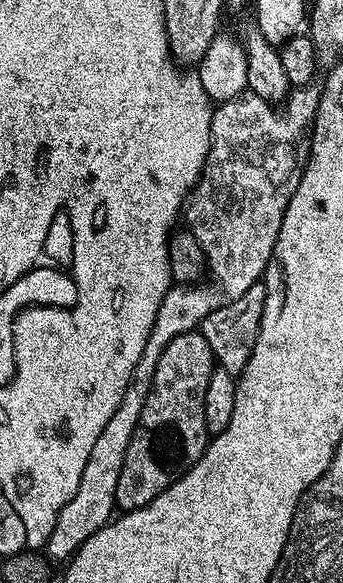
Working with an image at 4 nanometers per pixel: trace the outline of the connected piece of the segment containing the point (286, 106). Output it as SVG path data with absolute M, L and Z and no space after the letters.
M316 84L294 88L280 106L280 109L282 108L281 113L276 113L276 111L273 110L276 109L274 102L259 99L259 95L255 95L248 91L241 92L238 92L231 99L220 102L220 104L213 110L213 118L211 119L211 147L209 148L209 154L205 160L201 178L199 178L197 184L193 186L193 191L189 194L183 210L183 221L186 221L184 224L187 226L187 229L193 233L195 239L198 240L199 245L202 247L202 254L205 256L208 276L213 276L213 285L221 293L212 293L209 289L195 289L199 287L194 287L192 284L174 284L167 291L167 295L163 295L163 303L155 315L155 323L151 327L151 335L147 335L147 347L143 347L143 355L139 355L139 363L135 363L135 371L131 371L131 381L127 383L127 391L123 391L123 399L119 403L115 415L111 415L111 419L107 419L107 427L103 427L103 435L99 435L99 439L95 439L95 447L91 447L91 455L87 455L87 467L83 467L83 479L79 479L79 491L75 491L75 495L71 495L71 499L65 504L63 511L59 511L59 519L55 519L55 531L51 531L49 542L45 544L44 547L44 552L47 554L50 562L68 562L70 557L77 554L79 547L83 543L87 543L87 539L91 539L91 535L95 535L95 531L99 531L104 525L108 525L111 518L114 516L115 510L117 509L115 487L119 487L119 471L123 471L123 459L127 459L127 447L131 444L131 435L135 435L135 427L139 423L139 415L143 411L143 403L149 394L149 384L155 375L155 367L159 363L159 355L163 355L163 347L167 347L167 343L171 343L171 339L175 339L175 335L194 332L194 330L200 326L201 321L207 319L207 315L211 315L211 311L215 311L219 307L223 307L227 303L239 299L239 295L243 295L243 291L247 291L247 287L258 284L258 282L265 276L265 269L269 265L269 260L273 258L275 239L279 239L279 227L283 223L283 215L287 211L287 203L291 203L291 195L295 195L295 187L299 187L299 183L301 182L301 170L305 168L305 162L309 160L309 143L313 131L313 121L317 117L317 108L319 107L319 99L321 98L321 95Z

